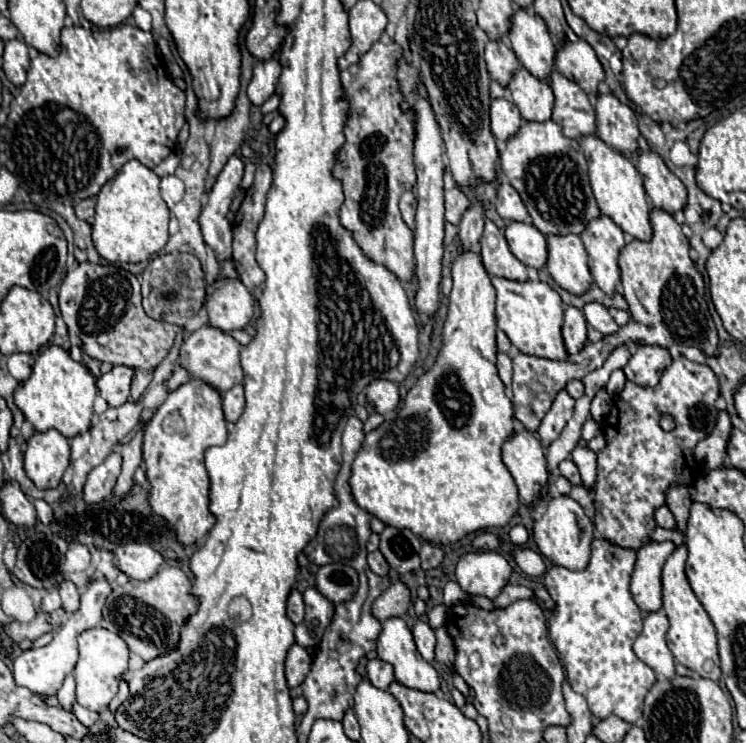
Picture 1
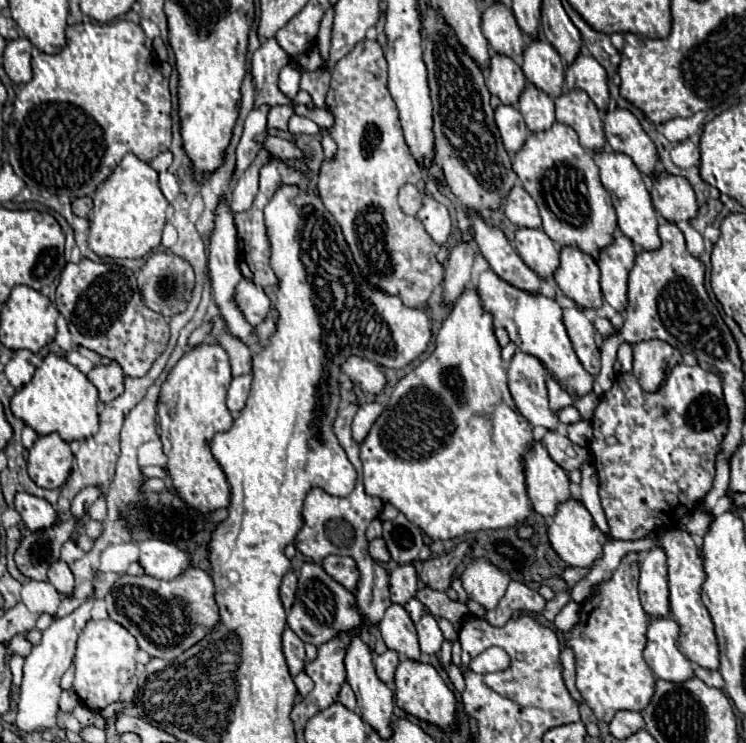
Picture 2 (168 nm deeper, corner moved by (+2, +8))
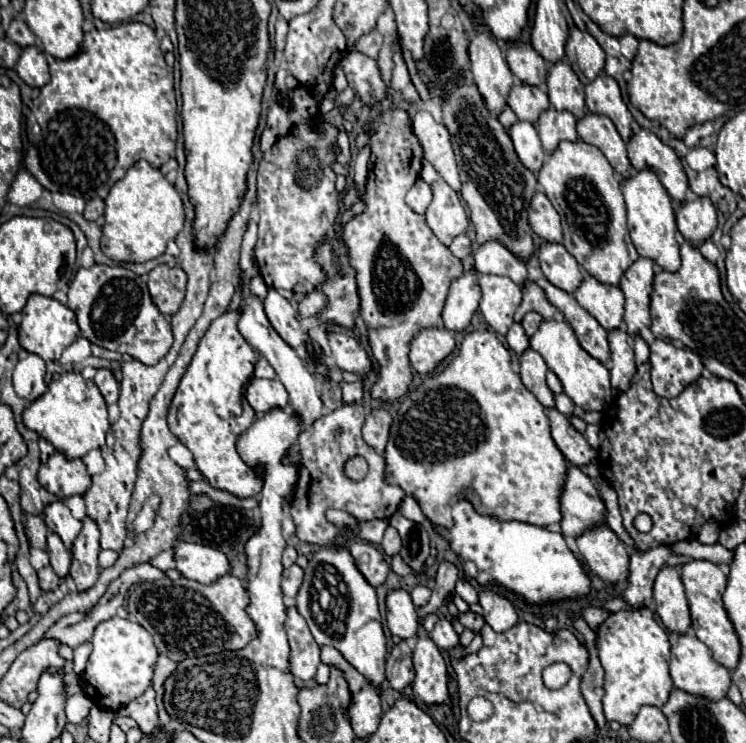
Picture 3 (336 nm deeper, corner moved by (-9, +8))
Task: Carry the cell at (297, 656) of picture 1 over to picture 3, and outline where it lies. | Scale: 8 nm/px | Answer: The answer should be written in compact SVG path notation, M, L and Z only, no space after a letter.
M288 608L286 632L290 640L290 672L300 682L308 682L314 678L320 664L320 648L296 608Z

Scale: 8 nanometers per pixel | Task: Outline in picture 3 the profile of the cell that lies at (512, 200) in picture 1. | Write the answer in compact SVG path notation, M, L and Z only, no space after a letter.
M538 190L530 202L528 208L528 222L532 230L542 238L542 240L552 240L552 242L562 242L562 226L560 226L560 216L554 210L552 202L544 196L542 190Z

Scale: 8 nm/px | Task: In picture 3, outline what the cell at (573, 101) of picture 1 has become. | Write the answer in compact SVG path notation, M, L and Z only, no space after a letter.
M588 112L578 118L576 130L582 140L588 140L588 144L594 144L602 150L602 154L608 158L608 162L620 176L630 176L632 166L626 156L626 144L622 142L616 126L608 116Z

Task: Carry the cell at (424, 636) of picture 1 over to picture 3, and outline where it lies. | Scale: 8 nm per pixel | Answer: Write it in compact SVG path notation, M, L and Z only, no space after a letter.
M438 620L434 630L430 632L430 638L434 640L434 644L440 650L450 650L450 648L454 648L458 644L458 634L454 632L450 620Z

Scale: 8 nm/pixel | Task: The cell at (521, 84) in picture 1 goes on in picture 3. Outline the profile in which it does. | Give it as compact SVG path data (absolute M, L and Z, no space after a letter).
M554 106L546 108L536 122L538 136L542 140L542 148L552 152L560 140L576 140L576 118L566 110L556 110Z

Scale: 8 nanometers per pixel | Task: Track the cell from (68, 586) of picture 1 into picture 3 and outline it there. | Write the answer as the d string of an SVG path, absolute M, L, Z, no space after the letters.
M56 534L48 536L48 554L50 554L50 566L54 568L58 578L68 578L72 558L68 548L62 544L62 540Z

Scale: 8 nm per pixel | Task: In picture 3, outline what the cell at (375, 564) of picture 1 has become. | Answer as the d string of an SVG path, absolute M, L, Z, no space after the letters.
M388 528L380 546L382 546L386 556L390 556L390 558L396 556L400 552L400 536L398 536L398 532L394 528Z

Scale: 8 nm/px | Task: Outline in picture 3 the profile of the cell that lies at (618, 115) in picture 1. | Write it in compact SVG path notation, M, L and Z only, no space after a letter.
M640 128L630 136L626 148L628 158L636 170L650 168L676 202L684 200L688 190L688 178L684 174L680 158L670 146L666 146L648 128Z

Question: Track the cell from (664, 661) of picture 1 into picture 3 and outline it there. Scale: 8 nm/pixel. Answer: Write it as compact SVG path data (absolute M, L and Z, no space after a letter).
M678 634L678 640L672 646L672 654L670 654L670 676L676 688L688 694L706 696L710 700L724 698L730 686L730 672L712 660L712 654L706 648L706 644L700 642L694 634Z

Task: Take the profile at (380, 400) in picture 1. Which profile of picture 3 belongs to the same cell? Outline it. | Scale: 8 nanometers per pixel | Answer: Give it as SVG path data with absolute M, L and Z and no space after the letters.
M328 332L328 342L336 364L344 372L352 372L358 376L366 376L372 370L372 362L368 352L348 334L344 332Z

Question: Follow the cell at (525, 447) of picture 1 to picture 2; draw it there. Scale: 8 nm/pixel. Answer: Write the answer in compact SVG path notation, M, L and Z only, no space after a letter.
M535 442L531 446L529 454L525 454L523 458L523 464L533 510L545 518L555 516L557 506L573 498L567 472L551 460L541 442Z

